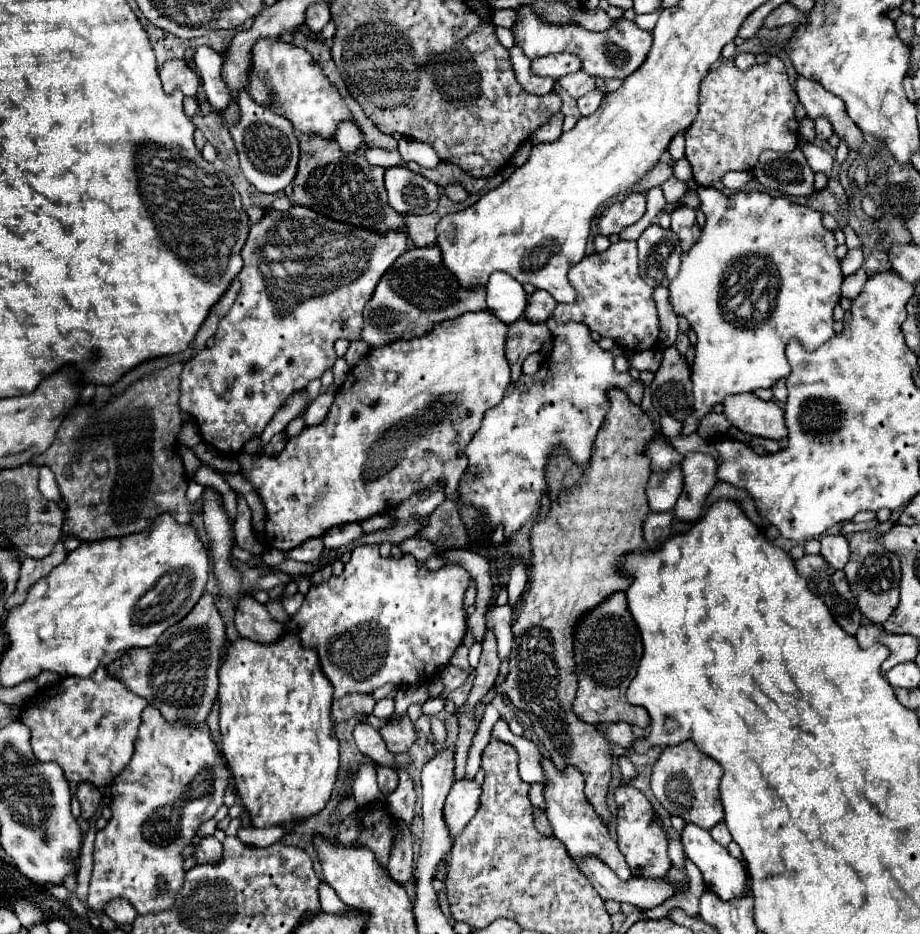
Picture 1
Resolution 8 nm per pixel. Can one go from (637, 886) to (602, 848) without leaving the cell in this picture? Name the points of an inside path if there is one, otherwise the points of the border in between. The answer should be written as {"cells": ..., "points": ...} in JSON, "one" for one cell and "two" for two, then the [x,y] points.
{"cells":"two","points":[[576,861],[581,861],[582,859],[587,858],[596,858],[599,859],[599,862],[605,863],[621,880],[630,880],[633,876]]}

